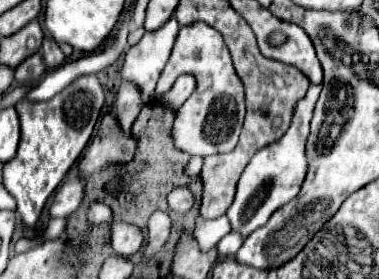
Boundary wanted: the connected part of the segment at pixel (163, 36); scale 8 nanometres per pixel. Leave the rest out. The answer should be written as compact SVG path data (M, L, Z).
M171 18L165 28L159 28L159 32L145 34L139 44L131 46L125 54L121 78L133 82L139 88L143 106L155 100L155 84L171 56L177 32L179 24L175 18Z

